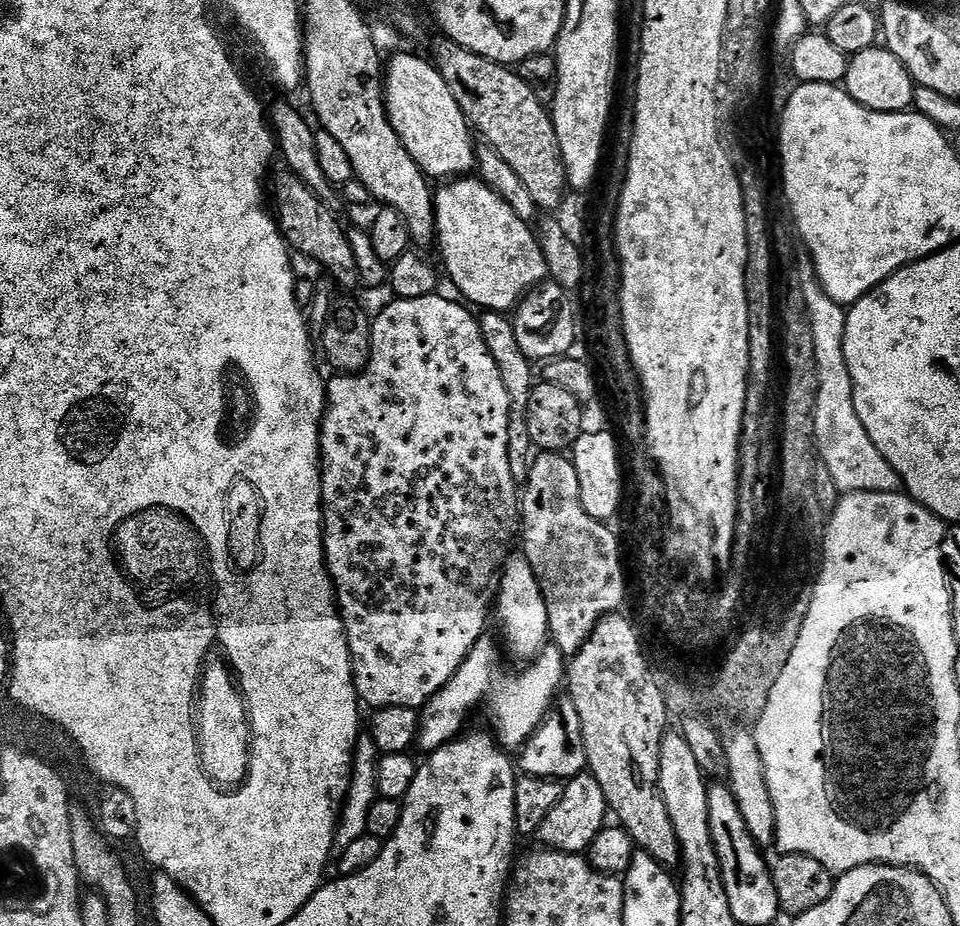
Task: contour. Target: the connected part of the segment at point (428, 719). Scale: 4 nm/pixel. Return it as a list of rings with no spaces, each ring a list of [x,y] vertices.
[[[481,636],[462,666],[446,682],[446,686],[438,694],[431,696],[420,712],[420,735],[418,748],[424,754],[431,754],[444,744],[450,744],[465,731],[464,719],[468,712],[475,710],[479,704],[485,704],[492,715],[491,727],[494,735],[505,749],[523,749],[528,739],[536,732],[536,727],[543,722],[544,717],[552,711],[557,703],[556,691],[561,691],[566,680],[566,658],[554,646],[545,646],[531,661],[525,672],[511,676],[500,665],[500,652],[490,638]]]

